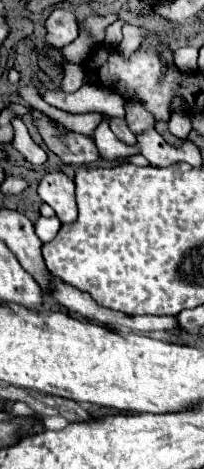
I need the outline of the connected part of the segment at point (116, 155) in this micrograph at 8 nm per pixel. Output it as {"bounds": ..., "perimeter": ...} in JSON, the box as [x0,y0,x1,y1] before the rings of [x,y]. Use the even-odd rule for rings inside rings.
{"bounds":[93,116,137,160],"perimeter":[[[109,116],[103,118],[103,122],[97,126],[93,140],[101,152],[103,160],[119,160],[119,158],[127,158],[133,156],[137,152],[137,146],[125,146],[121,140],[117,140],[117,136],[109,130]]]}

